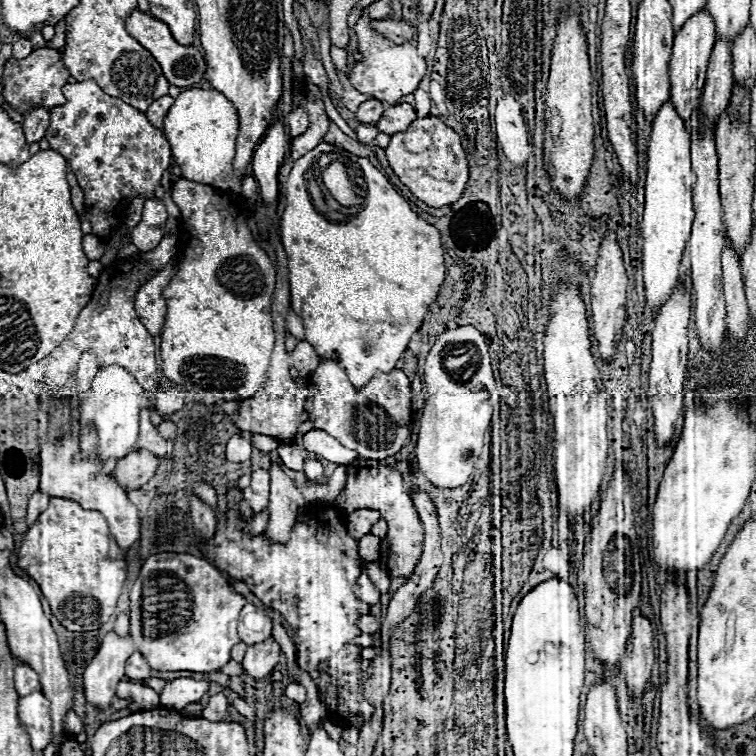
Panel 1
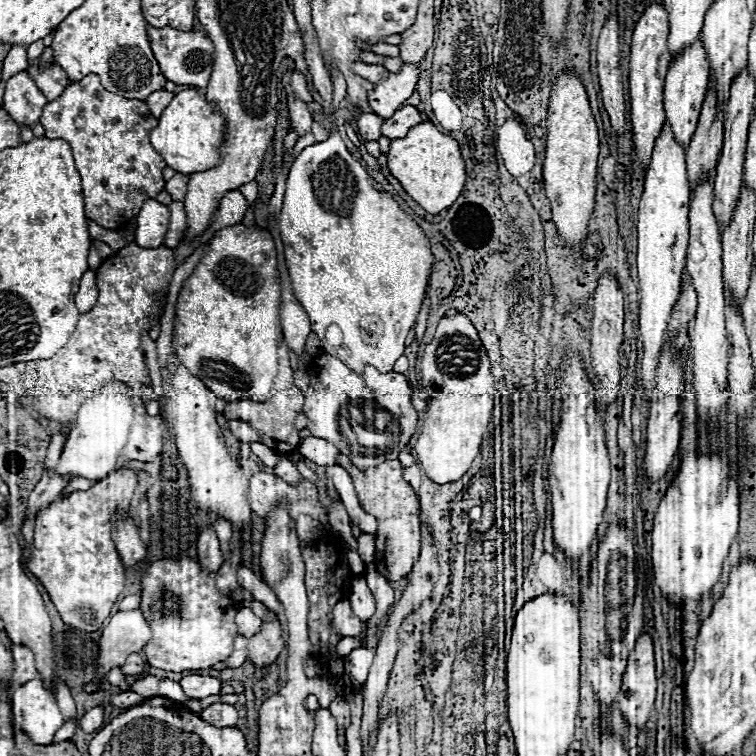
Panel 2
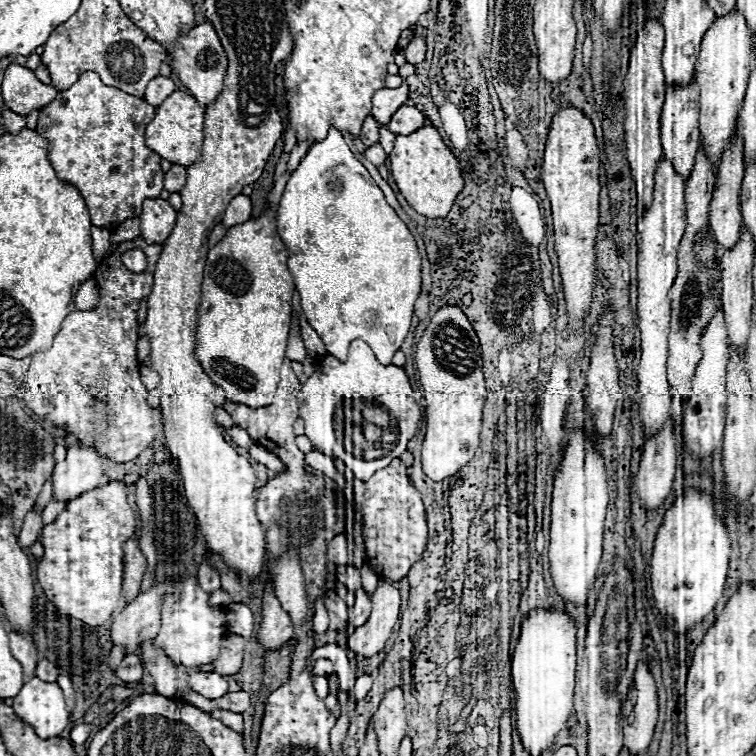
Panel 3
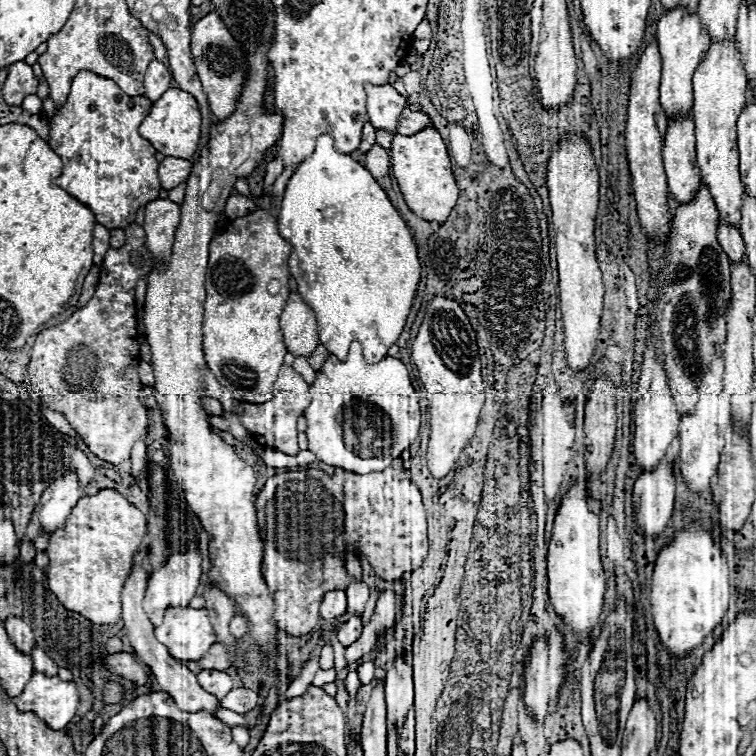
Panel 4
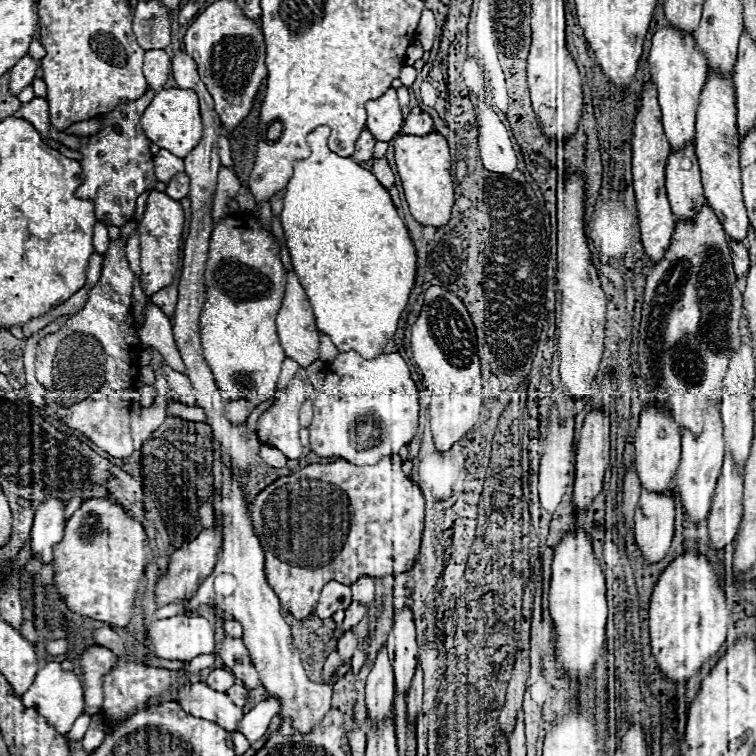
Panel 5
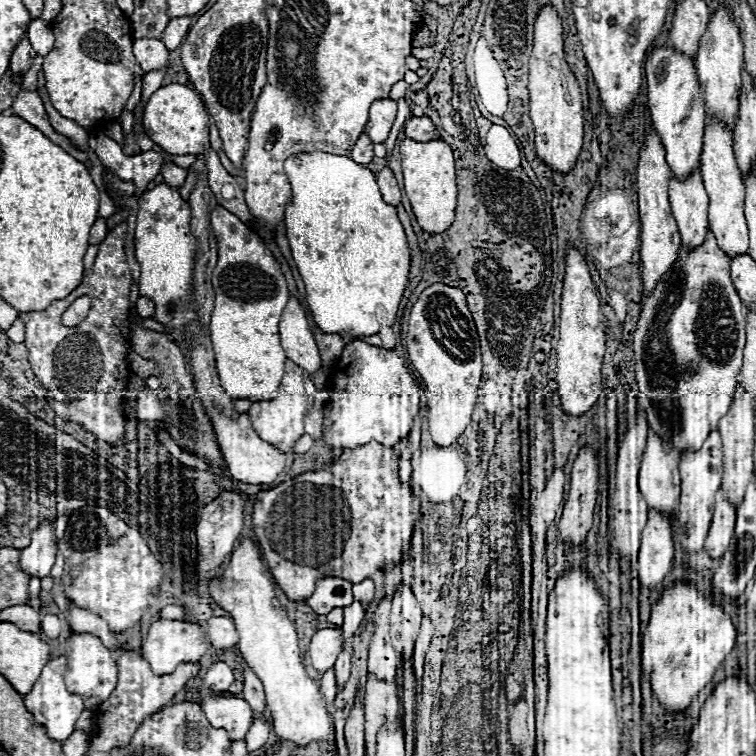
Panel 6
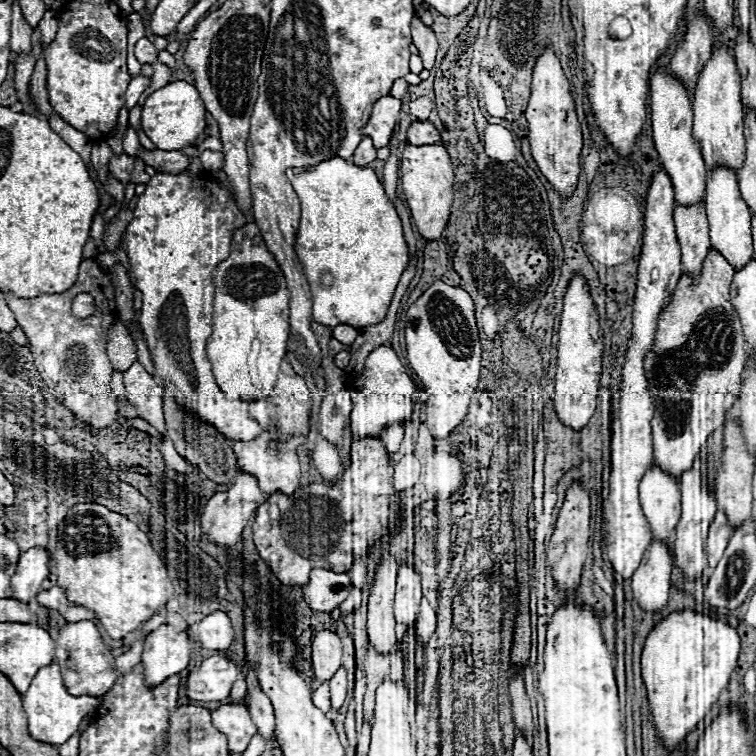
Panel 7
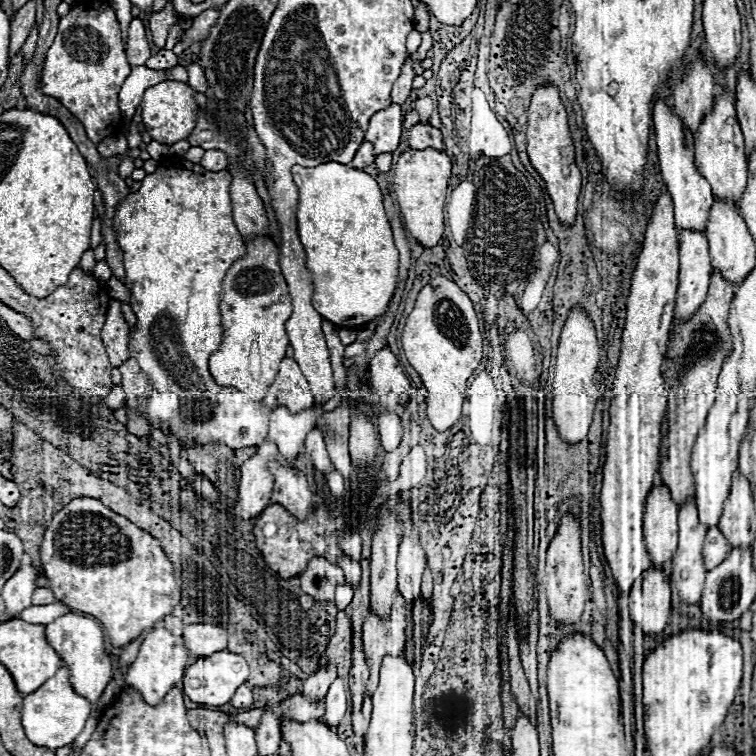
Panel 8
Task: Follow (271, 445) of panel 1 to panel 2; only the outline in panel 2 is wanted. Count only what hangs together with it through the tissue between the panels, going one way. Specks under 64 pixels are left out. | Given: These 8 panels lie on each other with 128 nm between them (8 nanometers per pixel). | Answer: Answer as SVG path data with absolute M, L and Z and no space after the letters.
M228 420L228 426L230 431L241 442L260 442L260 437L255 429L253 429L248 423L240 422L239 420Z

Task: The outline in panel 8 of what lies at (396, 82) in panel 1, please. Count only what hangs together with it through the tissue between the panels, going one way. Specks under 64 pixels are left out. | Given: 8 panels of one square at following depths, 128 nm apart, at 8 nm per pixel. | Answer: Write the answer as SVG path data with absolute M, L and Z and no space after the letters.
M390 104L370 118L366 140L374 144L374 154L394 152L402 134L402 110L400 104Z

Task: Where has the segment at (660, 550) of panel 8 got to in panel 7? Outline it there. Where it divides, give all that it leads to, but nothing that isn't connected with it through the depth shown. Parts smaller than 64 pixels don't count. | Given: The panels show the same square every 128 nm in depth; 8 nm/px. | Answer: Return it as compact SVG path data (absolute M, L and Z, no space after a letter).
M656 462L640 482L642 510L650 522L652 534L668 542L680 518L680 486L678 478L666 474Z

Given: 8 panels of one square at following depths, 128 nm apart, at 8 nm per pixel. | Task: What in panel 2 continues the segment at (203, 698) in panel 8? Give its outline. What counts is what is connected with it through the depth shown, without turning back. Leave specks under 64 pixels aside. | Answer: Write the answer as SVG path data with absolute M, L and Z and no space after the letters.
M190 674L180 680L180 686L188 698L202 700L206 696L218 694L220 692L220 680L212 676L200 676L200 674Z

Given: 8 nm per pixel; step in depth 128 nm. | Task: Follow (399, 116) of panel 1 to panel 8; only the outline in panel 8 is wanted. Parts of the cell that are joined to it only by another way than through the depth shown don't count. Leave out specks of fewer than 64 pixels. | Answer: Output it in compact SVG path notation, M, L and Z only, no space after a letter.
M416 124L410 128L408 132L408 144L416 150L424 150L424 148L436 148L436 150L444 150L444 142L442 142L442 134L438 128L430 126L430 124Z

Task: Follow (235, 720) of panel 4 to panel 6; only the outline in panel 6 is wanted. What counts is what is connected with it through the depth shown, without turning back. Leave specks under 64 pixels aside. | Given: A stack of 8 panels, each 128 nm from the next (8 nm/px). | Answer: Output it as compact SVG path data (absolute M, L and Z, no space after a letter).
M260 714L252 720L250 724L250 730L246 734L246 744L248 744L248 750L258 750L260 746L264 746L264 742L268 740L270 736L270 720L266 714Z

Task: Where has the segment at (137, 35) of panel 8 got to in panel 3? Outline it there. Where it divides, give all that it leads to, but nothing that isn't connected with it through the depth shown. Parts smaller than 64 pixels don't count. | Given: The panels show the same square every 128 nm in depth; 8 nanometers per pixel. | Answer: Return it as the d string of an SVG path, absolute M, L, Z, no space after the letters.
M156 76L154 80L150 80L150 84L146 86L146 94L144 100L152 106L160 106L170 94L174 92L174 84L170 78L164 76Z

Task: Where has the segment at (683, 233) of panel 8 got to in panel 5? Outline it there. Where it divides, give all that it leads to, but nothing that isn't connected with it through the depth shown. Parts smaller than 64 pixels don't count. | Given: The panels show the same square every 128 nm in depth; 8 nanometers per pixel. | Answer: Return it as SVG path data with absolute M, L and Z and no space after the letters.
M692 144L670 150L666 162L666 188L676 218L694 218L706 202Z

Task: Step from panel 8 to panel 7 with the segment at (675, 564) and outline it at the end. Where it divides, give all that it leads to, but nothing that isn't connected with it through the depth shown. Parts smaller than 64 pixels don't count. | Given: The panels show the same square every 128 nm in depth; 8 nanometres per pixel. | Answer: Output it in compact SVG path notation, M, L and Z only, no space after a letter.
M698 456L694 460L692 470L686 470L680 476L680 488L682 488L682 516L676 526L676 542L674 542L674 558L678 568L688 580L694 580L702 574L702 568L706 566L706 554L704 554L704 542L708 536L708 526L714 520L716 514L716 494L712 488L708 488L706 482L706 460Z

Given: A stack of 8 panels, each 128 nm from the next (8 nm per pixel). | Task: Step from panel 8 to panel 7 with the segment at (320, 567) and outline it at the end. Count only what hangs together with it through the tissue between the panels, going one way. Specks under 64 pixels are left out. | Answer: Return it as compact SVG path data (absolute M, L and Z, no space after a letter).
M314 568L310 572L310 582L302 588L304 600L316 612L332 612L338 608L350 592L350 576L336 574L332 570Z

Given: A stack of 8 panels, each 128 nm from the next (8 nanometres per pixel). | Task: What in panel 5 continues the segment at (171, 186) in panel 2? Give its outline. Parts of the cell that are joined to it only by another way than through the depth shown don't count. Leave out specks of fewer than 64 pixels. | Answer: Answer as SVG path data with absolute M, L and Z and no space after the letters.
M166 150L158 152L158 156L154 158L154 166L156 166L158 182L164 182L164 184L168 184L176 174L184 172L184 160L176 158L174 154L170 154Z

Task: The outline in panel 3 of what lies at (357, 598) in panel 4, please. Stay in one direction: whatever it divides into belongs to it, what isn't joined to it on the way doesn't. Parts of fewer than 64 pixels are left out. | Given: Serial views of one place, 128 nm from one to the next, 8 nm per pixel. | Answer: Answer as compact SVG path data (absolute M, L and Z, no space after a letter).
M338 566L338 578L336 580L354 592L360 586L360 572L354 566Z

